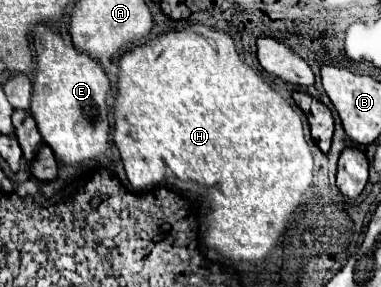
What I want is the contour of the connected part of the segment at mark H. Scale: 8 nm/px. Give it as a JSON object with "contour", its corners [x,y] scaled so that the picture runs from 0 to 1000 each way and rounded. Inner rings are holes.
{"contour":[[[525,80],[488,87],[462,108],[441,108],[415,122],[409,136],[357,157],[352,171],[331,178],[315,199],[315,254],[310,254],[310,324],[299,345],[299,498],[315,526],[331,610],[357,666],[399,659],[409,645],[457,652],[493,672],[535,679],[546,672],[556,693],[556,728],[546,742],[546,805],[541,805],[541,854],[551,868],[577,875],[588,895],[614,909],[661,909],[677,916],[703,895],[703,882],[724,861],[730,826],[745,812],[751,777],[772,728],[803,700],[803,666],[819,638],[819,533],[793,463],[793,415],[777,387],[640,213],[630,213],[619,185],[619,157],[593,108],[572,108],[556,94],[535,94]]]}

